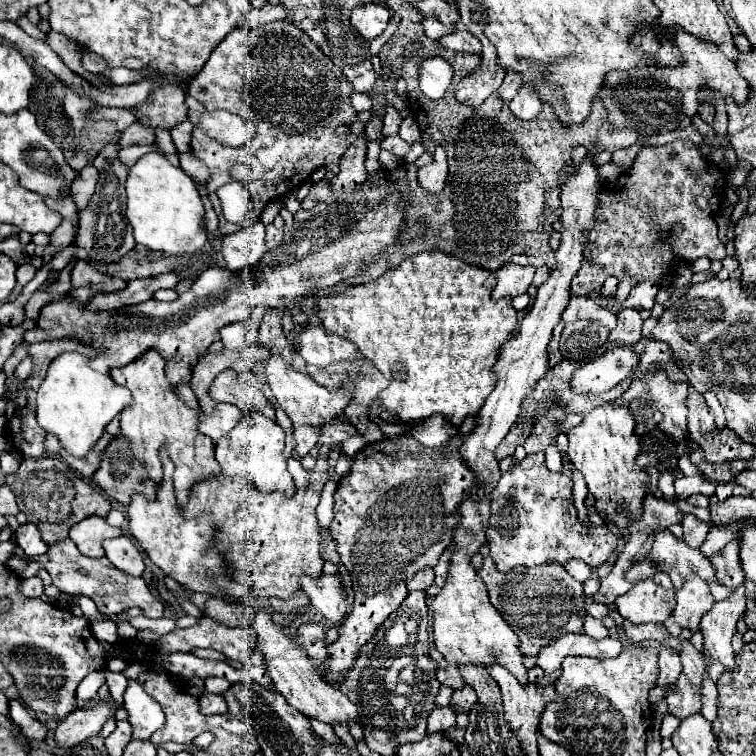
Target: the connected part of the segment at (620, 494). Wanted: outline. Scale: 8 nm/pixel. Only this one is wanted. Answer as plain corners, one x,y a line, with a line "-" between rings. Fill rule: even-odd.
607,402
595,408
583,418
583,422
577,428
567,432
567,438
569,438
567,454
575,464
575,468
583,474
589,494
595,498
593,508
597,510
599,516
603,516
605,522
613,522
619,528
623,540
629,540
629,524
643,514
643,500
649,492
649,474
645,468
637,466
635,462
637,456
641,454
641,442
639,442
639,436
635,434
635,422
629,414
629,406
615,406
613,402

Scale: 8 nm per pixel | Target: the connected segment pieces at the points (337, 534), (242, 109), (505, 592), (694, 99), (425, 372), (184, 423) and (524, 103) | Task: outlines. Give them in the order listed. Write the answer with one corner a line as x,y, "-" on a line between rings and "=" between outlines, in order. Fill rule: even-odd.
411,436
383,438
381,442
363,448
355,456
351,472
339,482
333,506
335,518
329,530
331,538
337,544
337,554
349,570
355,592
355,604
353,612
345,618
345,626
341,626
339,630
339,640
327,648
329,666
325,666
321,676
329,684
339,684
345,680
347,672
353,668
357,656
361,654
361,648
373,640
377,628
407,598
405,582
413,578
413,574
417,574
419,570
435,566
443,550
451,544
451,534
457,526
459,516
457,506
465,498
469,498
469,492
473,488
473,474
465,466
465,462
461,462
461,442
461,436
453,436
443,448
425,448
=
289,20
267,22
259,28
237,26
217,44
203,70
189,84
189,94
203,102
207,110
223,108
255,122
257,126
257,136
241,148
223,146
199,128
195,128
191,136
191,152
211,172
207,190
217,190
225,182
231,182
229,170
233,164
245,162
247,166
253,166
253,176
243,180
251,194
251,210
241,222
229,222
223,214
223,204
217,200
222,235
249,226
261,216
267,202
283,198
287,190
293,192
315,168
339,162
345,146
349,146
349,142
353,142
353,138
363,130
349,100
351,92
353,90
343,72
333,62
327,62
319,46
-
339,124
349,124
351,134
335,134
=
487,560
483,562
479,576
487,586
491,604
499,610
509,628
519,636
521,652
525,656
539,656
541,646
549,646
549,642
557,640
557,636
583,632
583,622
587,618
587,596
583,594
583,584
571,578
563,566
545,564
531,570
513,570
509,574
501,574
495,570
493,562
=
681,30
677,32
673,46
677,46
685,58
685,64
679,68
643,68
607,74
599,98
609,112
609,122
615,126
633,126
635,130
641,130
643,136
677,130
685,116
693,118
697,114
697,108
701,104
697,92
701,88
711,88
719,92
721,98
731,96
737,104
747,102
751,92
749,82
737,72
737,66
725,58
721,50
717,50
717,46
711,42
701,42
691,34
681,34
=
421,252
371,284
349,286
341,294
317,298
317,316
331,334
351,340
391,382
377,400
403,424
415,424
439,412
451,426
461,426
467,418
477,414
481,402
489,396
489,390
493,390
497,354
503,342
517,332
517,310
511,306
511,298
499,302
491,298
495,282
493,272
465,266
465,262
457,262
457,258
449,258
447,254
=
149,350
149,354
143,354
141,358
137,358
137,362
131,362
129,366
115,368
111,372
111,378
117,384
129,388
133,394
131,408
121,412
121,434
129,440
137,460
145,464
145,470
149,472
149,480
153,480
157,486
163,480
159,448
161,446
167,448
169,458
175,464
173,484
175,484
177,506
185,508
191,496
191,488
195,484
221,474
221,466
217,464
213,452
215,446
213,440
197,432
197,424
199,424
197,412
187,408
179,400
177,392
169,386
165,378
165,360
155,350
=
519,90
519,94
509,102
509,110
519,120
533,120
541,112
541,102
537,90

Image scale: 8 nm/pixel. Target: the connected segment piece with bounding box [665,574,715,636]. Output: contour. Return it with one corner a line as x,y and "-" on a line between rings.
697,574
687,576
683,588
677,590
677,606
671,618
665,622
667,630
673,636
679,636
683,628
689,628
691,632
699,632
699,622
703,614
711,610
713,604
715,598
711,596
705,580
701,580

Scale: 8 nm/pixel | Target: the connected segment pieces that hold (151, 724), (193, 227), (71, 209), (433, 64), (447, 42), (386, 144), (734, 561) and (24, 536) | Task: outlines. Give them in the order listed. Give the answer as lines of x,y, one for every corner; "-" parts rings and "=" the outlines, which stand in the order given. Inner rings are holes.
129,680
123,706
129,712
129,722
133,726
133,740
149,740
151,734
165,724
165,714
149,694
145,694
143,684
=
149,152
137,160
127,178
127,218
133,226
135,242
143,248
171,256
195,254
207,242
205,210
195,182
169,164
159,152
=
45,198
44,200
50,209
55,210
55,212
59,212
63,218
71,220
73,224
77,224
77,208
75,208
73,200
69,200
69,198
65,198
65,200
=
431,56
421,60
419,64
419,88
421,92
431,98
439,100
451,86
453,78
453,68
439,56
=
457,30
453,34
447,34
445,38
439,40
439,44
443,48
455,50
455,52
463,52
463,54
481,54
481,42
467,30
=
387,136
387,138
381,142
381,148
393,152
393,154
399,156
399,158
403,158
411,146
409,146
405,140
401,140
399,136
=
739,538
731,540
721,552
711,556
709,560
713,568
717,570
717,580
721,582
721,586
735,590
737,586
743,584
745,574
743,574
741,560
739,560
=
21,524
17,528
17,544
25,550
27,556
41,556
47,550
47,544
41,540
41,534
35,524

